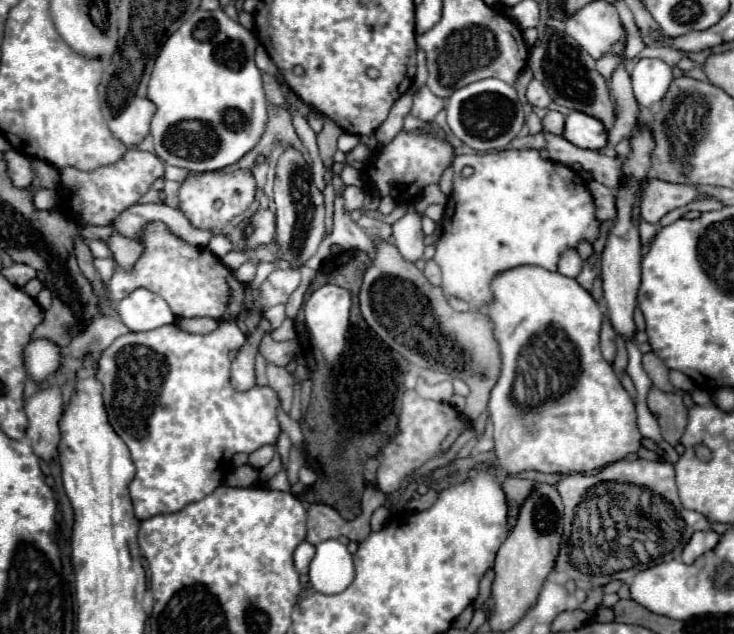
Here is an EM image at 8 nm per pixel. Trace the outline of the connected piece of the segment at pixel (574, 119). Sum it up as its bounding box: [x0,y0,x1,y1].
[565,112,607,150]

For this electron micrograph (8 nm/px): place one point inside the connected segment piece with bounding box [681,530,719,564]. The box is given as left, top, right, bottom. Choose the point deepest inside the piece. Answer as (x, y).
(702, 542)

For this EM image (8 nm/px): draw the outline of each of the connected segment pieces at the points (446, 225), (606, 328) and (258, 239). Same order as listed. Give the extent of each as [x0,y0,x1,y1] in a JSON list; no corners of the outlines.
[[433,150,599,308],[601,318,617,362],[241,208,275,248]]

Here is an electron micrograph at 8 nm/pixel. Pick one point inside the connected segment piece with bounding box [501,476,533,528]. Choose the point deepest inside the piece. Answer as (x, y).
(516, 490)

